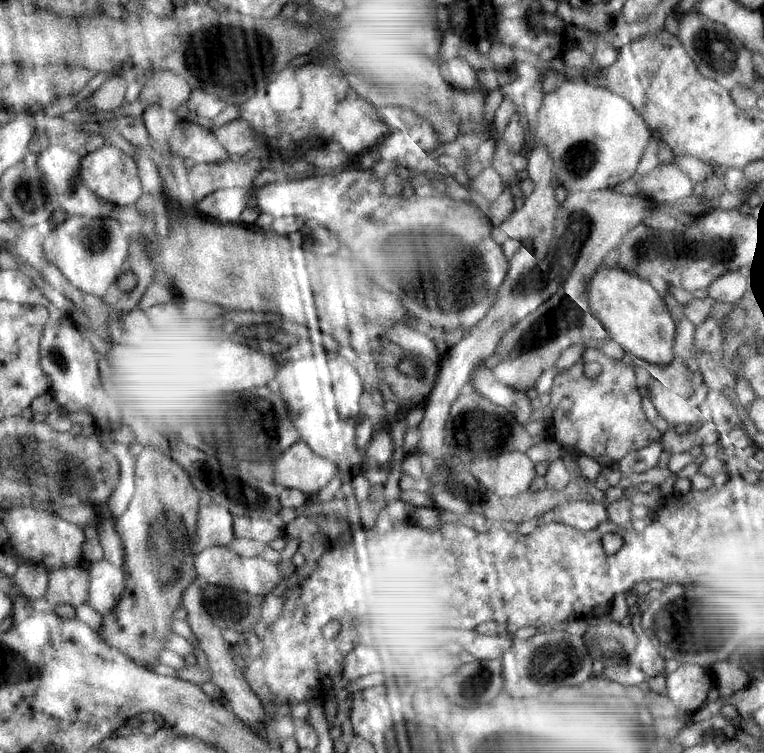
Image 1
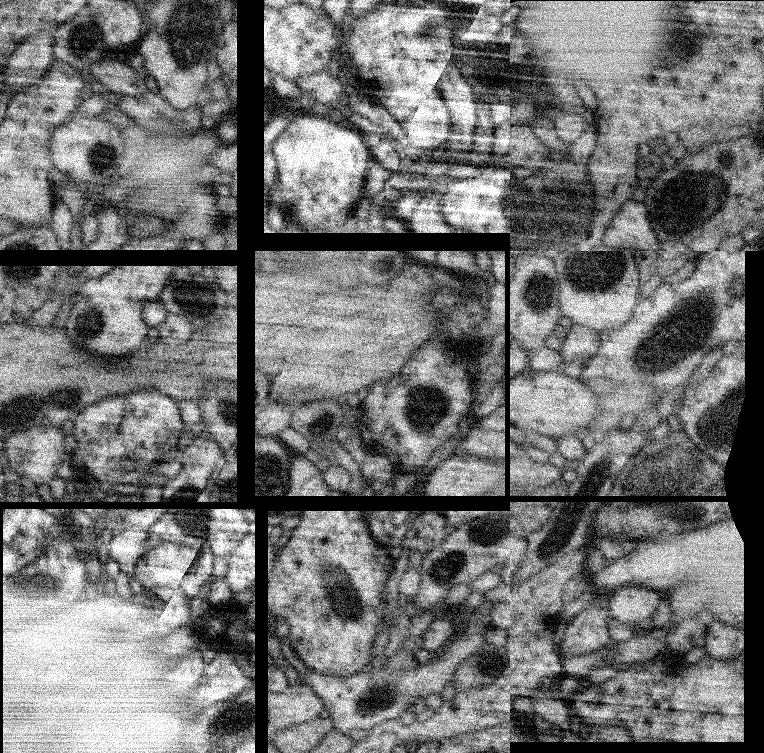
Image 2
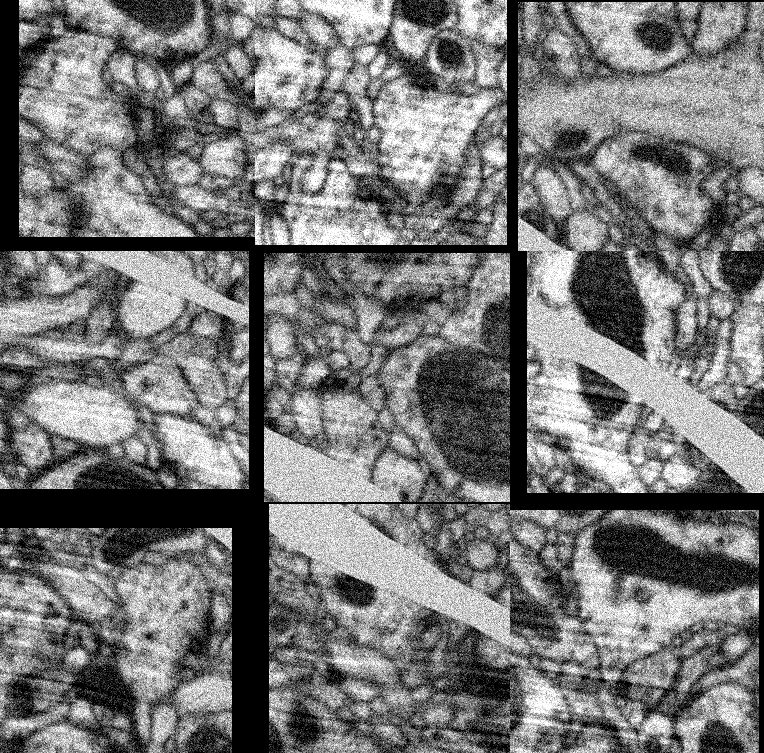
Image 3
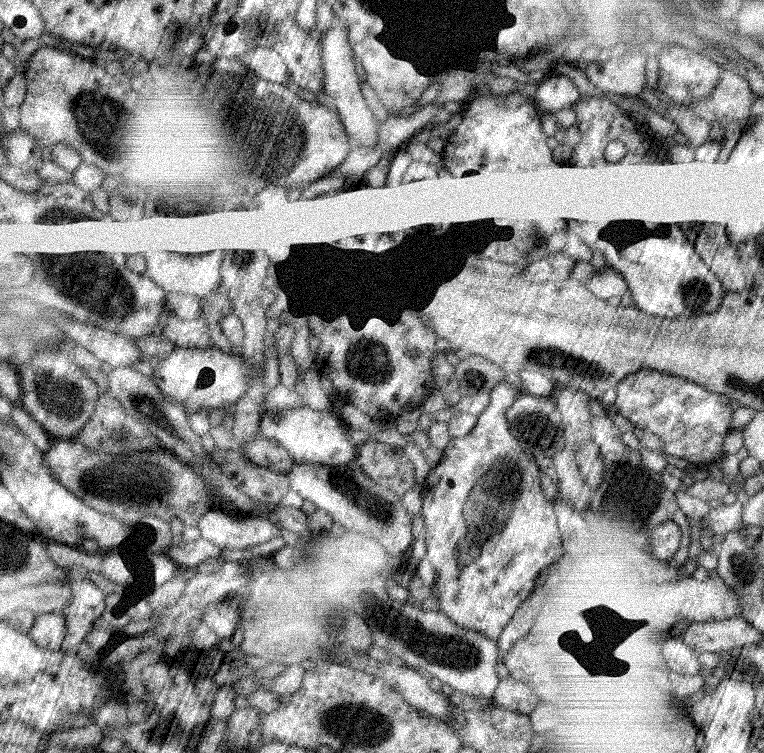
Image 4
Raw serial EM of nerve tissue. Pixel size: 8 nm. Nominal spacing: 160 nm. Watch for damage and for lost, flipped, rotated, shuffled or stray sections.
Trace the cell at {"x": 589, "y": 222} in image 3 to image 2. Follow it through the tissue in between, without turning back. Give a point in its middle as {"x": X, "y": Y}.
{"x": 226, "y": 527}

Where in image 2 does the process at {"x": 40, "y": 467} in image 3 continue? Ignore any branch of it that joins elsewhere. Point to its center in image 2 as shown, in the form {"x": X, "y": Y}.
{"x": 723, "y": 418}

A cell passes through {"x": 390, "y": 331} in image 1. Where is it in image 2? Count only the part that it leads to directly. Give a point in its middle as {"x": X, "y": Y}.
{"x": 269, "y": 422}

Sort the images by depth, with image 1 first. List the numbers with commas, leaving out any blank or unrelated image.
1, 2, 4, 3

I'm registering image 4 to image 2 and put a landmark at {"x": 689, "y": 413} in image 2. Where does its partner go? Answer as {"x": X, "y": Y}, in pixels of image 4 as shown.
{"x": 86, "y": 375}

